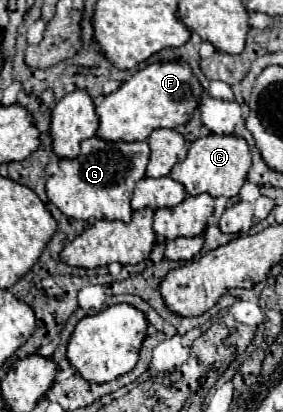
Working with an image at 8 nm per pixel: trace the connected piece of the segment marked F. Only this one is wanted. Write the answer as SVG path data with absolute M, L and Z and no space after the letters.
M153 63L139 69L97 107L97 137L105 141L145 141L155 129L177 129L189 121L199 105L201 85L187 63Z

